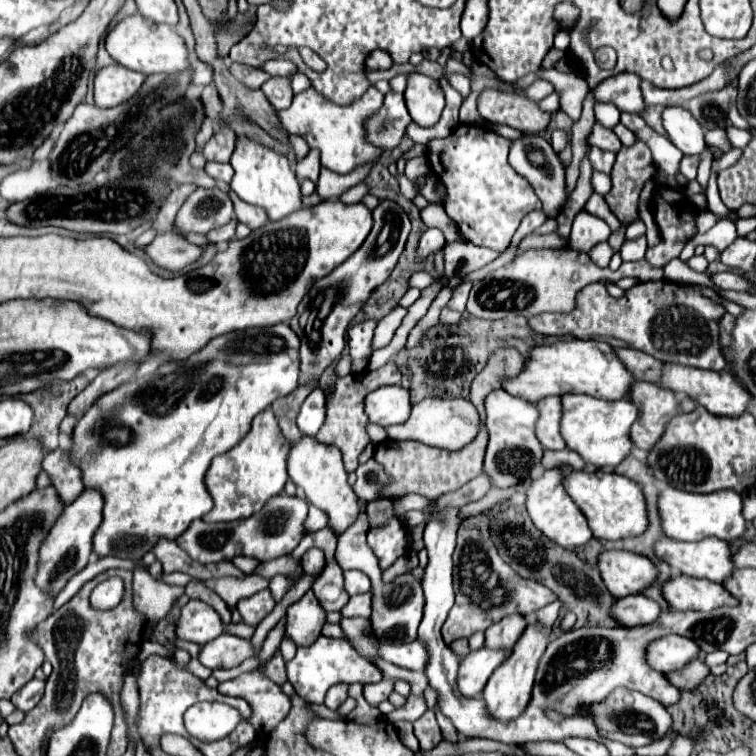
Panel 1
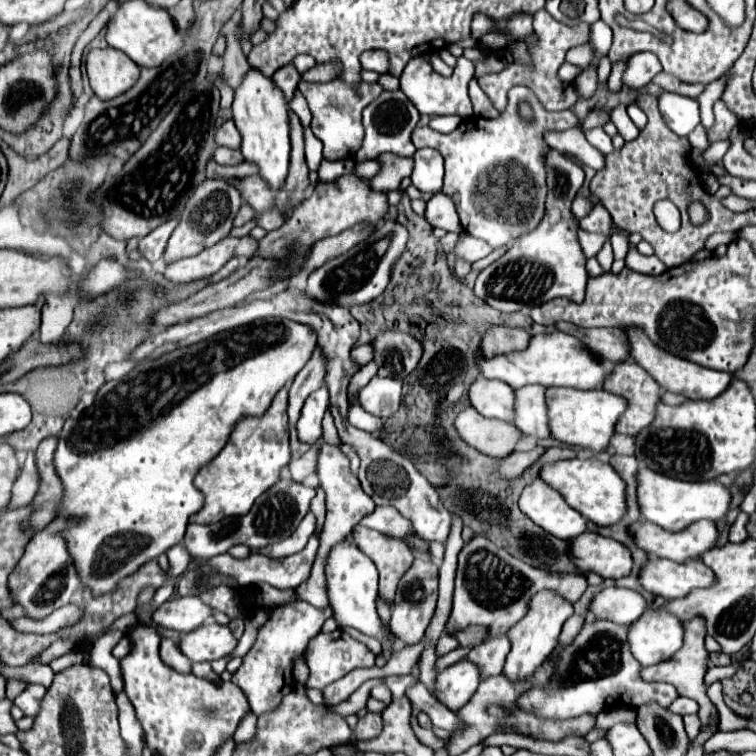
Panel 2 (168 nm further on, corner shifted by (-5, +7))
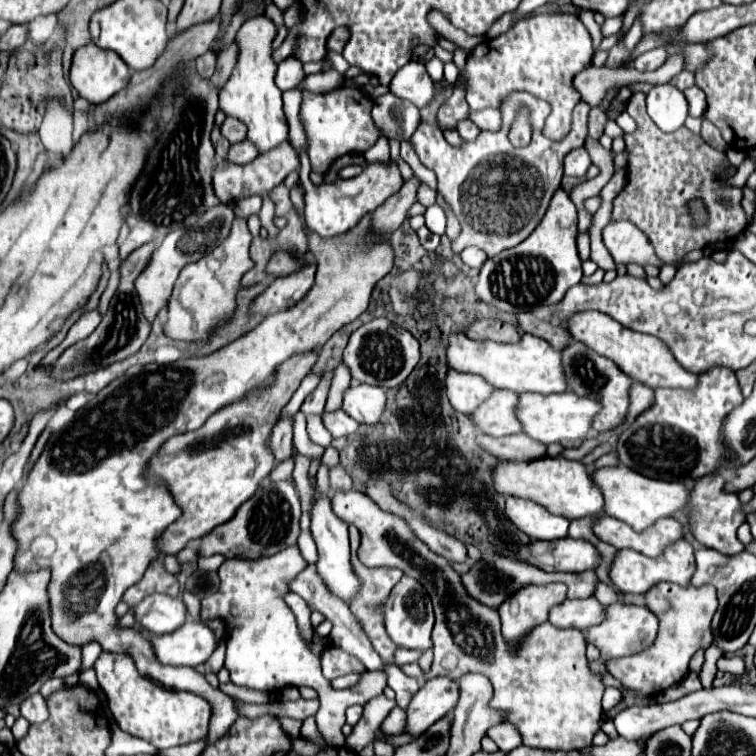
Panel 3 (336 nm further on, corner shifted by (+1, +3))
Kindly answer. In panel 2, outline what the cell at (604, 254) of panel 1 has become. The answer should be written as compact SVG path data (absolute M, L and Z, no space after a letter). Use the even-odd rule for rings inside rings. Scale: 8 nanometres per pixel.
M606 243L606 245L602 247L602 251L596 255L596 259L598 259L598 263L602 265L602 269L608 273L608 271L610 271L610 265L612 265L612 247L610 247L610 243Z

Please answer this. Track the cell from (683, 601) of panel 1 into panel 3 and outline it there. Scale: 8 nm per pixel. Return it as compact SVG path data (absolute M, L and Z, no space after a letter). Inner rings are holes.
M680 539L680 543L674 543L666 551L666 555L660 559L648 559L646 555L640 555L638 551L618 551L614 565L610 569L610 579L624 593L648 593L652 587L656 587L658 583L664 583L664 581L688 587L694 571L696 571L694 549L686 539Z

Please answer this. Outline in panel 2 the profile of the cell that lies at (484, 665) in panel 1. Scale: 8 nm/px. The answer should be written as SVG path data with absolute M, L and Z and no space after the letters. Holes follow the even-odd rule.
M464 659L438 673L438 683L434 683L434 697L450 711L458 711L470 701L470 697L478 689L478 683L478 667L472 661Z

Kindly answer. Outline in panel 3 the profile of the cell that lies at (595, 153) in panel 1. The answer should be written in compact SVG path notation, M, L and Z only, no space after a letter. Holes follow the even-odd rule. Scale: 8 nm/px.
M594 107L588 115L588 137L592 139L600 139L602 131L604 131L604 123L606 123L606 113L600 111L598 107Z

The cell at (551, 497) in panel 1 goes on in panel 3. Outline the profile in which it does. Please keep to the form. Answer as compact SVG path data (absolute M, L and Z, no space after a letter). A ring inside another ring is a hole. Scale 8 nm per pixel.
M508 497L506 499L506 515L532 539L554 541L568 535L570 521L566 517L558 517L546 511L542 505L532 503L530 499Z

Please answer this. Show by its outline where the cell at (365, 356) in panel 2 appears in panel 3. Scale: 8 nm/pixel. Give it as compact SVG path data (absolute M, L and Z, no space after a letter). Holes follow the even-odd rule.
M340 363L340 365L332 371L332 385L330 385L328 401L326 401L326 411L336 411L336 407L342 405L344 391L350 387L350 383L352 383L350 369L348 369L344 363Z

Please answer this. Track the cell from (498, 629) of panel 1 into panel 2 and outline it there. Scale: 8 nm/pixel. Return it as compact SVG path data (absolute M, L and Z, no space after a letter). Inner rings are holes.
M500 635L474 647L468 653L468 659L472 659L472 663L478 663L478 669L482 671L482 679L486 679L486 677L502 673L508 651L510 651L510 643L506 635Z

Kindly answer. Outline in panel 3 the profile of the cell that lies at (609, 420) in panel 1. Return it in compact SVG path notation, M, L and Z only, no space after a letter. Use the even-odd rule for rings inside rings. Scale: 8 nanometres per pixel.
M574 391L540 395L540 393L522 393L520 403L516 407L516 415L520 415L520 423L524 423L524 433L540 443L562 443L562 441L584 441L590 437L592 421L602 405L594 399L580 397Z

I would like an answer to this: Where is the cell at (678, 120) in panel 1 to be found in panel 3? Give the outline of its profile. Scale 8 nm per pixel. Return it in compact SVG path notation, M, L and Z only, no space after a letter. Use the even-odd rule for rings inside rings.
M656 85L646 95L650 119L666 133L678 131L688 117L688 101L674 85Z

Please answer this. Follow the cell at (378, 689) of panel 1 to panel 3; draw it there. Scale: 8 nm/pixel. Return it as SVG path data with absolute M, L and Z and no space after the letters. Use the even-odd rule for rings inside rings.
M290 545L286 549L282 549L276 555L270 557L260 557L260 559L226 559L222 563L222 567L218 569L220 575L220 587L216 593L212 593L210 597L206 597L202 601L202 619L222 619L226 623L228 629L228 637L226 637L226 661L224 667L230 671L230 681L238 687L246 687L246 689L254 689L254 691L268 691L268 693L276 693L288 685L300 687L300 685L308 685L312 689L316 689L318 697L320 697L320 709L316 713L316 725L318 731L322 733L322 737L326 739L326 743L330 747L344 747L346 745L346 737L342 733L342 727L346 718L344 714L350 705L366 705L370 699L382 695L382 689L386 687L386 679L380 671L366 671L362 673L362 679L358 685L350 687L350 689L342 689L336 691L330 681L322 675L320 669L320 659L318 655L312 653L312 645L302 637L300 627L296 623L294 613L290 611L290 607L282 601L282 595L288 593L288 579L292 575L298 575L302 569L306 567L306 561L300 553L300 549L296 545Z

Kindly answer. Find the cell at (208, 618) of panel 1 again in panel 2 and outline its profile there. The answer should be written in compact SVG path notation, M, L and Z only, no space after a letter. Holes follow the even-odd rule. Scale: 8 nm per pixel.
M176 597L162 603L152 621L164 629L174 629L178 633L188 633L208 621L212 621L212 609L204 605L198 597Z

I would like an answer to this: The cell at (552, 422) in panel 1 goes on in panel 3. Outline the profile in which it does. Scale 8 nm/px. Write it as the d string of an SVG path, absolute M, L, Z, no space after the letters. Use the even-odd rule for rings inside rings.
M496 389L494 395L490 395L488 403L482 403L476 413L470 415L470 419L480 431L492 437L514 435L522 431L522 423L516 417L516 405L518 393Z

